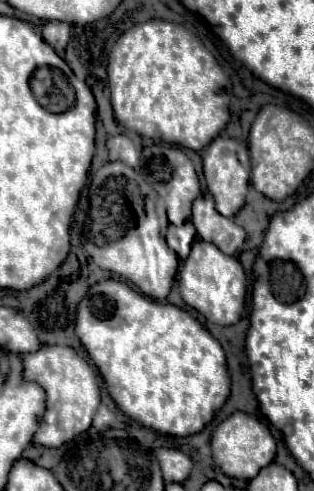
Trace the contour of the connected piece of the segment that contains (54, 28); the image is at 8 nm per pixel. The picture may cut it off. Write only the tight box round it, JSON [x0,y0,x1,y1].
[42,22,70,52]

